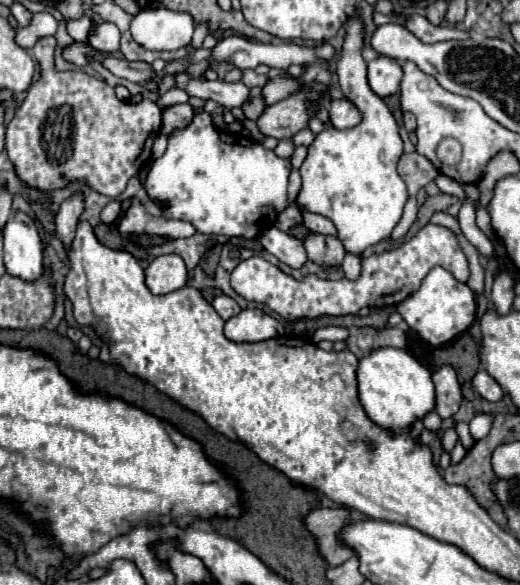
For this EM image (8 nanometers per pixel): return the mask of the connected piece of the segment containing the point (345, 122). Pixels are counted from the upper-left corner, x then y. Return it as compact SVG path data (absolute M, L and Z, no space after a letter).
M333 100L331 102L331 124L339 130L353 128L361 122L361 112L349 100Z

